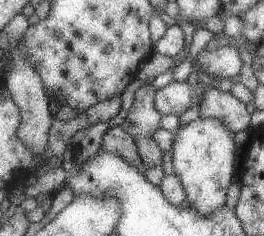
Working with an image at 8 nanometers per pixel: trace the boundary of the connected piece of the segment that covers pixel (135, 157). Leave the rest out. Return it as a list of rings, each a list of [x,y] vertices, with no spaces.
[[[115,125],[105,133],[102,150],[121,155],[141,173],[147,174],[148,168],[138,150],[137,138],[129,134],[123,125]]]

